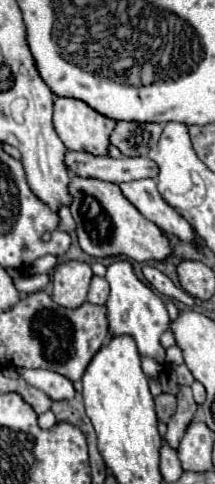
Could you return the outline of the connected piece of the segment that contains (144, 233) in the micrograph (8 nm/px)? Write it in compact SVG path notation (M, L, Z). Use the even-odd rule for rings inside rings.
M73 177L69 183L69 191L73 195L71 213L77 223L79 245L87 255L97 259L123 255L137 263L145 263L145 261L163 263L175 255L167 235L153 221L145 219L137 211L137 207L129 203L129 199L125 199L119 185L99 179Z

